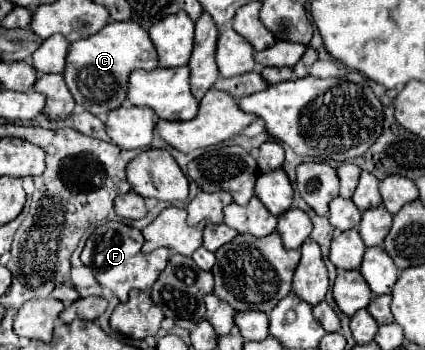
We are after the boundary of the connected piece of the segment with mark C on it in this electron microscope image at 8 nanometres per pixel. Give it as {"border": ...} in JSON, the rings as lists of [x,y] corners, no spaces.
{"border":[[[111,21],[99,33],[71,43],[71,51],[67,51],[67,67],[63,71],[63,79],[77,105],[93,115],[107,115],[111,109],[125,105],[129,73],[133,69],[151,71],[155,67],[157,51],[147,31],[133,21]]]}

